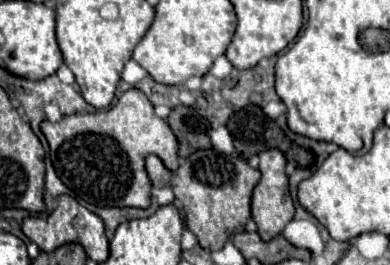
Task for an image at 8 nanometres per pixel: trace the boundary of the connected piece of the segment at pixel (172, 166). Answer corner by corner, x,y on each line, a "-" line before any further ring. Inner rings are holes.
130,88
124,92
116,106
110,110
94,112
94,114
72,114
64,120
52,124
44,120
40,124
48,144
50,144
50,158
56,168
58,178
84,202
94,206
134,206
134,208
148,208
150,206
150,178
144,168
144,158
148,154
160,156
164,166
168,170
178,170
178,140
172,132
172,128
154,114
152,102
146,98
146,94
138,88

